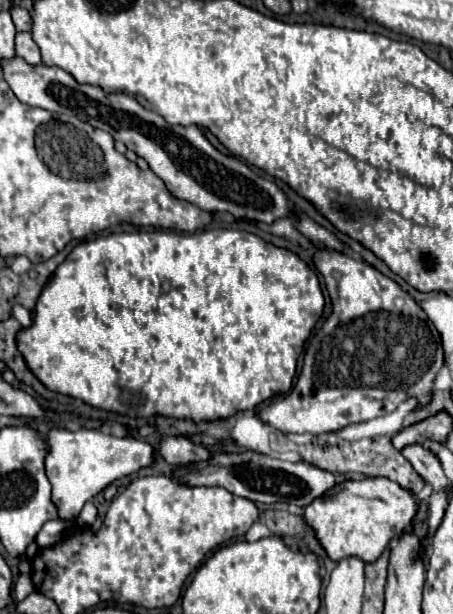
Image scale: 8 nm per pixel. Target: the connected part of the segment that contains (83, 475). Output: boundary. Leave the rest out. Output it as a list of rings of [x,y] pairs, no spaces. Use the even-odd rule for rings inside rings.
[[[52,429],[46,441],[50,447],[46,455],[46,475],[52,483],[52,501],[62,519],[76,519],[84,503],[112,481],[128,477],[154,463],[154,449],[150,443],[134,437],[106,435],[98,429],[80,429],[76,433],[68,429]]]

